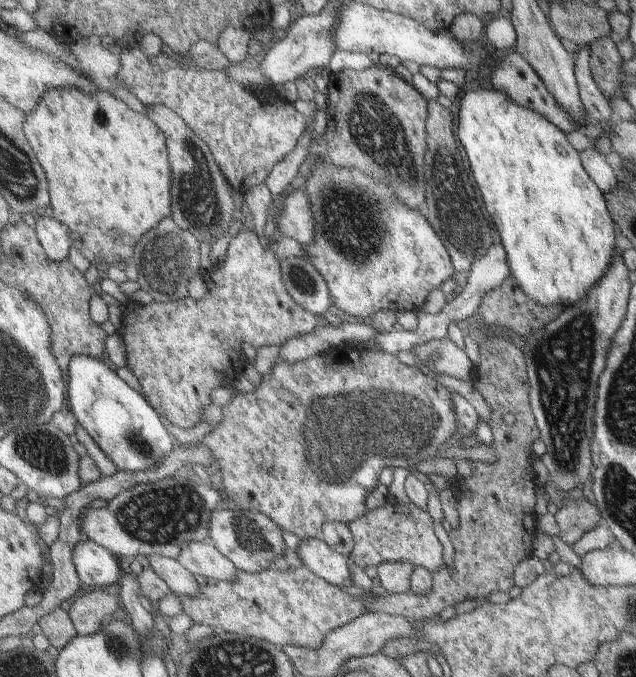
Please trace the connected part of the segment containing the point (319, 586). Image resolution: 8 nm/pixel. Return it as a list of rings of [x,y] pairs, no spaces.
[[[271,566],[261,572],[239,571],[232,581],[200,586],[200,595],[175,594],[182,610],[197,624],[216,631],[227,631],[266,640],[280,647],[319,648],[327,628],[340,627],[365,613],[358,598],[341,592],[307,567],[286,570]]]

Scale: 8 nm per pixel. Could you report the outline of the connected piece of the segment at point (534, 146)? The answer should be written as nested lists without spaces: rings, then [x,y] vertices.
[[[481,88],[469,90],[459,94],[459,110],[457,120],[457,142],[463,146],[465,158],[469,162],[471,176],[475,181],[477,190],[481,193],[481,200],[485,205],[485,210],[495,224],[495,230],[501,238],[501,246],[505,248],[505,260],[509,269],[508,279],[513,279],[514,283],[521,288],[535,303],[545,308],[551,306],[571,306],[573,303],[579,303],[585,299],[589,290],[608,272],[613,258],[613,246],[615,246],[615,226],[606,207],[606,200],[603,193],[595,186],[595,183],[587,176],[587,173],[581,166],[578,152],[575,151],[565,139],[565,134],[560,131],[552,122],[548,121],[540,114],[522,107],[518,103],[510,101],[502,92],[494,91],[492,88]]]

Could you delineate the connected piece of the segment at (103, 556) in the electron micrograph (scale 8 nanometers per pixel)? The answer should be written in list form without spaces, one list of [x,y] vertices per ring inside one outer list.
[[[78,541],[73,558],[84,589],[94,590],[120,582],[123,571],[119,557],[95,541]]]

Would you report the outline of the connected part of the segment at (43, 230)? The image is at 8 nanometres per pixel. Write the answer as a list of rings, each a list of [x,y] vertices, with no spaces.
[[[55,216],[38,217],[35,219],[35,229],[45,252],[54,260],[62,261],[69,256],[74,238],[65,221]]]

